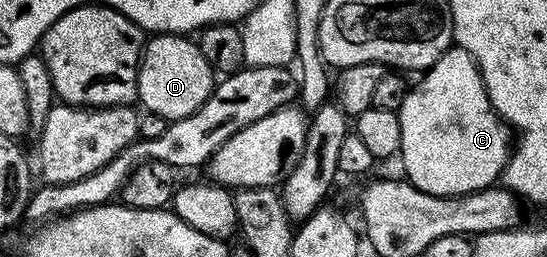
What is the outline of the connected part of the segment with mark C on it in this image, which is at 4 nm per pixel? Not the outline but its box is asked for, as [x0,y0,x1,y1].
[399,47,511,197]

